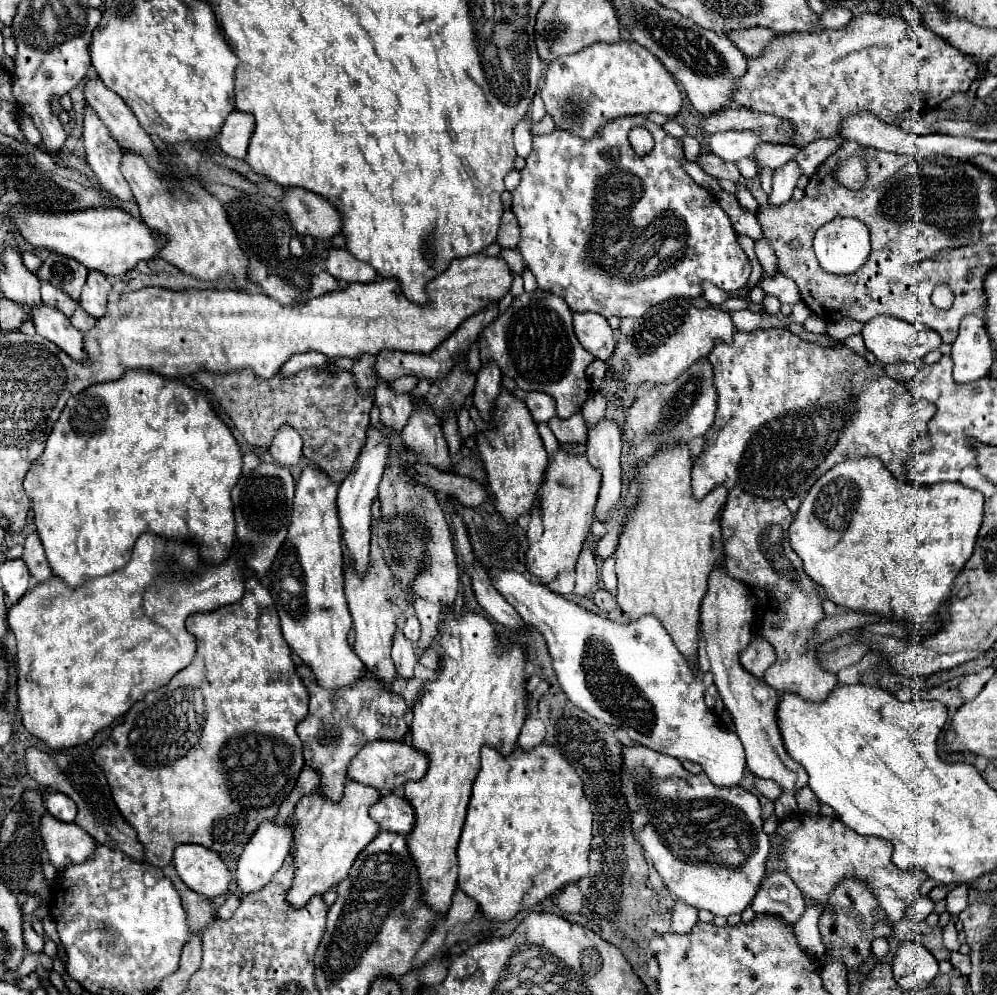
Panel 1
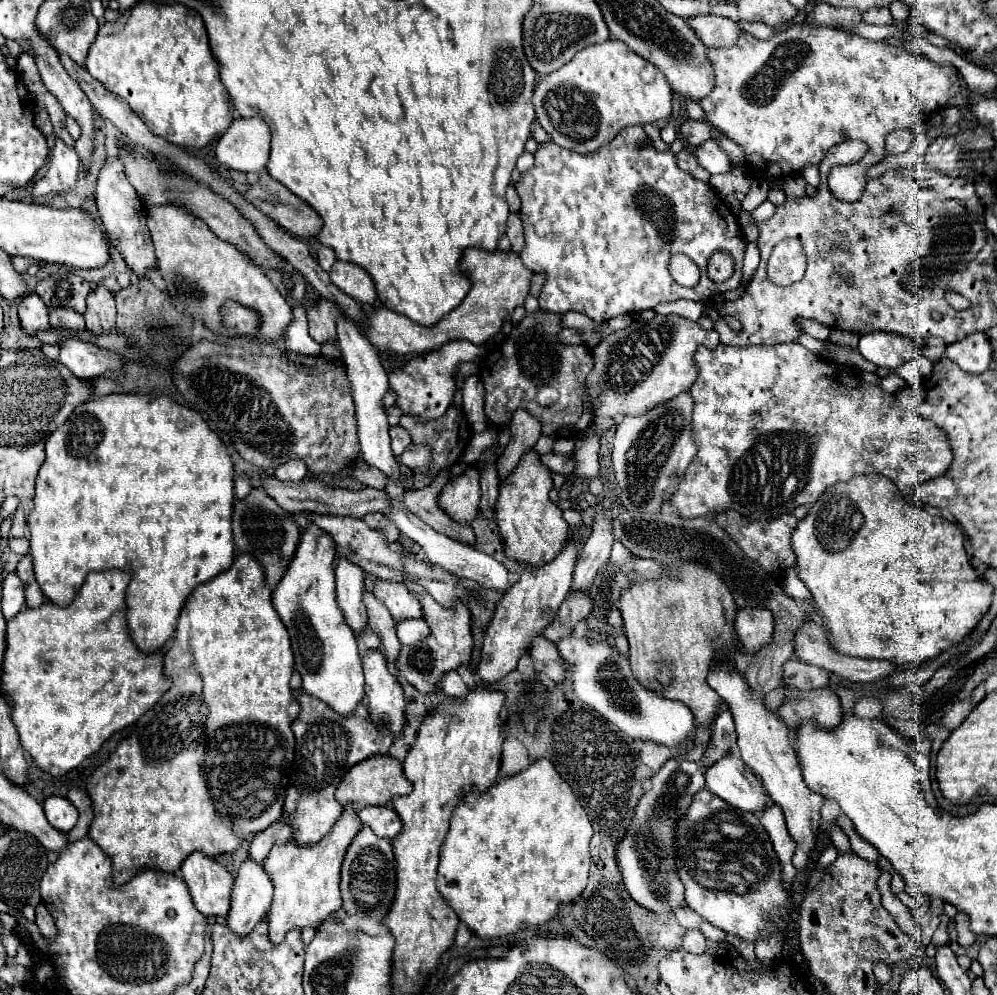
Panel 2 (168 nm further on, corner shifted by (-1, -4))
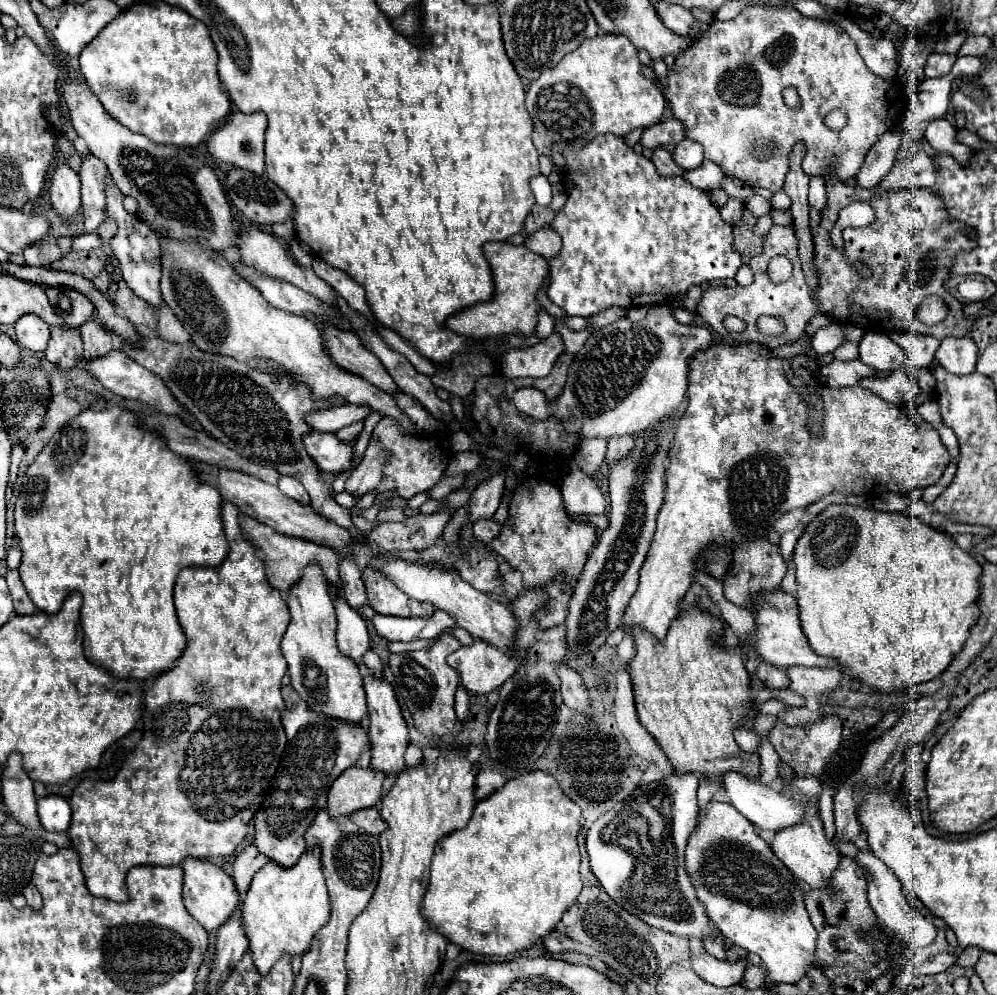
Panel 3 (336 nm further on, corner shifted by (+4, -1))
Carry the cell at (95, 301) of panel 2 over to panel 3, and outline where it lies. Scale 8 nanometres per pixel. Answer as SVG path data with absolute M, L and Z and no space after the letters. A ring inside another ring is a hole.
M91 316L81 328L85 356L103 356L113 350L113 334L95 318Z

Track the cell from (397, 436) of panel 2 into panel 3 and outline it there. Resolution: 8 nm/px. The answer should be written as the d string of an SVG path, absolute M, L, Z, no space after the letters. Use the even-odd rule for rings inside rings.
M379 438L369 440L363 460L355 468L355 472L351 472L351 476L345 484L345 490L355 496L363 496L363 494L375 490L383 480L383 466L387 464L387 460L389 460L389 456L387 456L387 450L383 448L381 440Z

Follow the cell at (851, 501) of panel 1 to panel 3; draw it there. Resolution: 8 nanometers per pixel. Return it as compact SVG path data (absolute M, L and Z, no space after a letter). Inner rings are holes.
M831 504L827 506L821 514L817 514L807 526L801 538L797 540L797 546L793 550L793 562L795 562L795 572L797 572L797 604L799 604L799 618L805 636L809 638L811 648L819 656L835 658L839 660L849 676L855 676L861 680L861 684L873 686L881 692L897 692L897 690L909 690L917 684L929 682L937 678L949 664L951 660L961 654L971 628L979 620L979 594L981 594L981 566L977 560L969 554L963 552L953 538L949 538L947 532L937 530L929 524L923 524L915 516L907 512L879 512L873 508L861 508L861 506L839 506Z

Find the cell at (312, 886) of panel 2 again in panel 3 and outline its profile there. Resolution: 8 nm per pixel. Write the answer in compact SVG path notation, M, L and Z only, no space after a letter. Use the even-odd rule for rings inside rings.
M313 846L311 850L303 852L299 862L291 868L277 862L265 864L255 874L241 904L241 912L249 938L249 950L253 952L255 966L261 974L267 974L283 952L289 952L291 956L303 954L309 948L315 932L327 924L331 914L331 900L321 868L321 848Z

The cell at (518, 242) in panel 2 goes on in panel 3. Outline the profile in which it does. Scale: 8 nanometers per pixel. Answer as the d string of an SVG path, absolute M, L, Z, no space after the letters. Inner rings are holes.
M541 228L537 232L533 232L531 236L525 238L525 246L541 256L555 256L561 248L561 238L557 236L557 232L549 230L549 228Z

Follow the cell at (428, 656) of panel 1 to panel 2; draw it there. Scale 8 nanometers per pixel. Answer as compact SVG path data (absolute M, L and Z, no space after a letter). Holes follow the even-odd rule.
M450 671L444 675L442 679L442 691L448 695L448 697L456 697L456 699L462 699L468 695L468 687L464 685L464 681L460 679L460 675L456 671Z

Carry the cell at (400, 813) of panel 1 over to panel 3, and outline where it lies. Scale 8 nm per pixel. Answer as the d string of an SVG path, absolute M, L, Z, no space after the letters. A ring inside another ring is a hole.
M363 808L363 810L357 810L349 816L357 826L361 826L365 832L373 834L373 836L379 836L381 832L387 830L387 824L385 820L379 816L379 810L377 808Z

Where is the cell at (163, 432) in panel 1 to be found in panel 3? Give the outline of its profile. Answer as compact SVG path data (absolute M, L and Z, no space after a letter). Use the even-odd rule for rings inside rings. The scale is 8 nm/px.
M111 404L101 410L87 408L53 434L49 444L37 454L35 462L25 472L25 482L15 504L15 536L19 538L21 550L23 550L23 560L19 566L21 580L25 584L29 598L37 604L37 608L53 614L61 608L63 600L69 596L71 590L81 592L83 594L81 626L85 632L85 652L89 660L101 666L107 666L107 670L111 670L113 676L117 678L135 678L135 680L149 680L149 678L155 678L155 674L161 674L163 670L167 670L173 664L173 660L179 658L179 652L183 652L187 644L183 630L179 626L179 620L175 616L175 606L173 606L173 586L175 586L177 574L183 568L215 568L229 554L229 544L227 544L227 538L223 532L223 520L221 520L219 490L203 482L197 470L191 468L187 458L173 452L167 446L167 442L157 436L157 432L143 428L143 424L139 422L139 416L133 410L123 408L121 404Z

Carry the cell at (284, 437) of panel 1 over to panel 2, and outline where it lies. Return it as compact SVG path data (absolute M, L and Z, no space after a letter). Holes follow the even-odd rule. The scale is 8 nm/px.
M292 459L276 469L276 477L280 481L294 481L294 483L302 481L306 477L306 473L308 473L308 469L306 469L304 461L300 461L300 459Z

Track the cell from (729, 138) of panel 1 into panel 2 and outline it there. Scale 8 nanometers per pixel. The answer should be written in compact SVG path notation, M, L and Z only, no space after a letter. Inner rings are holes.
M708 139L702 145L698 145L694 155L700 161L700 167L704 167L710 175L730 171L730 157L718 147L718 143L714 139Z

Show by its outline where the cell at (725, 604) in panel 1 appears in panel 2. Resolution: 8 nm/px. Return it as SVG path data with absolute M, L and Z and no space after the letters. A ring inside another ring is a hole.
M728 663L722 667L718 665L718 669L710 671L708 685L728 703L728 707L734 715L742 761L760 777L764 789L768 791L772 801L778 803L784 811L788 833L796 843L794 867L798 867L798 869L806 867L810 853L814 849L814 843L816 843L816 835L820 833L820 807L822 807L824 797L820 793L814 793L804 783L802 769L800 769L800 763L796 757L796 749L794 749L794 743L790 739L790 731L778 719L776 713L772 713L764 707L762 699L746 695L750 691L748 683Z

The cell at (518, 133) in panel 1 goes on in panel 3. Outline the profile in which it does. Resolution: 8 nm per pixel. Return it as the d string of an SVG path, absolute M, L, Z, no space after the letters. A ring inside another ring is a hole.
M537 174L537 176L533 176L529 180L529 186L531 186L533 194L535 194L537 204L549 206L549 202L551 202L551 184L549 184L549 180L543 174Z

